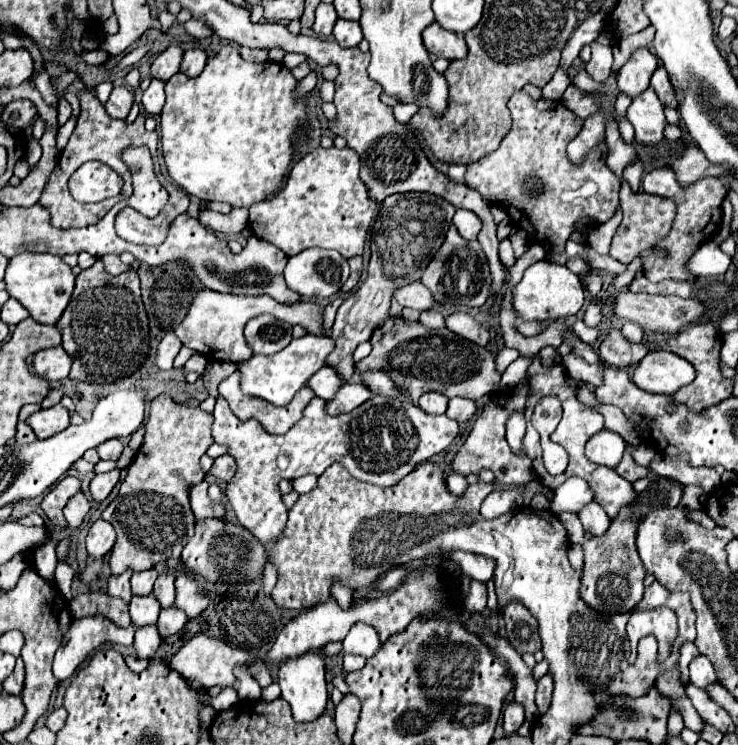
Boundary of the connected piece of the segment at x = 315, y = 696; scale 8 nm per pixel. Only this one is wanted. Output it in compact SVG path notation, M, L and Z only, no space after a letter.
M304 653L280 663L278 683L282 699L290 703L296 721L314 721L324 713L328 693L320 655Z

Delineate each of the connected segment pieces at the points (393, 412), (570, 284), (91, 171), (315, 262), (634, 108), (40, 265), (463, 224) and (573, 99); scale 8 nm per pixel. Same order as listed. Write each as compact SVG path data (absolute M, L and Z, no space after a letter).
M374 395L372 399L368 399L368 403L362 403L354 411L334 417L326 413L326 401L314 397L306 407L304 417L286 435L270 435L256 419L240 421L230 411L228 401L224 401L224 397L218 397L214 407L214 425L212 425L214 443L226 445L228 455L232 455L238 463L238 473L228 483L226 497L238 517L238 523L250 529L262 543L276 543L282 537L284 527L288 523L288 509L280 497L278 487L282 479L296 479L306 473L322 475L322 471L326 471L332 463L340 463L356 479L362 479L378 487L390 487L396 485L400 479L404 479L412 469L416 469L428 457L444 451L456 435L458 435L458 423L448 419L446 415L426 415L424 411L420 411L418 405L406 399L382 397L382 395Z
M538 261L524 271L522 281L514 287L514 311L524 321L550 319L550 317L570 317L580 311L584 303L584 289L578 275L574 275L566 265L552 261Z
M88 161L70 177L70 193L80 203L96 203L122 191L124 179L112 167L100 161Z
M304 249L288 259L286 285L306 299L328 299L348 279L348 261L338 251Z
M648 87L632 101L626 117L634 127L636 143L652 147L664 141L664 127L668 125L668 121L664 117L664 105L660 103L660 99L656 99L652 87Z
M24 251L10 259L6 269L6 287L10 297L18 299L30 313L30 317L44 325L56 325L60 315L64 313L72 291L74 291L74 273L72 267L68 267L58 255L52 253L36 253L36 251Z
M458 209L456 215L454 215L454 225L458 229L458 233L464 237L464 239L476 239L480 229L482 229L482 221L468 209Z
M568 85L568 89L564 91L564 97L562 97L562 103L572 113L576 113L580 119L584 119L584 117L588 117L588 115L592 115L592 113L598 111L598 105L596 105L594 97L588 95L588 93L584 93L584 91L580 91L574 85Z

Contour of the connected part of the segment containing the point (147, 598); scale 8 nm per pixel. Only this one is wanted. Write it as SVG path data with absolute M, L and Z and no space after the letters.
M134 595L130 601L130 617L136 627L154 625L160 613L160 603L152 595Z

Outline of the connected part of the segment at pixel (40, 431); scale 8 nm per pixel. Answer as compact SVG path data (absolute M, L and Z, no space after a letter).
M54 405L50 409L40 409L38 413L30 415L26 423L34 429L38 439L48 439L70 425L70 413L62 405Z

